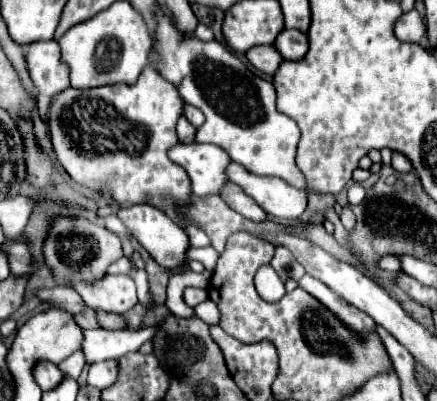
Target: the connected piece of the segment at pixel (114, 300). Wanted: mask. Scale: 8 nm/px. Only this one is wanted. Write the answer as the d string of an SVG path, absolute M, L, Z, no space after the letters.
M106 275L96 283L76 283L88 307L106 313L124 313L136 305L136 287L128 275Z

